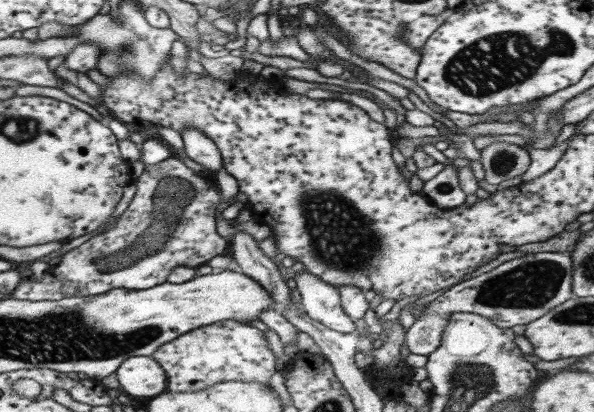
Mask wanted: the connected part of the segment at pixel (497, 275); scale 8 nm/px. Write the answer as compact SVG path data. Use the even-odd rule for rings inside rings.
M538 252L504 261L490 271L460 281L425 305L425 310L405 332L410 354L428 356L440 344L441 331L452 312L469 312L489 318L498 328L528 324L573 297L572 265L568 253Z

